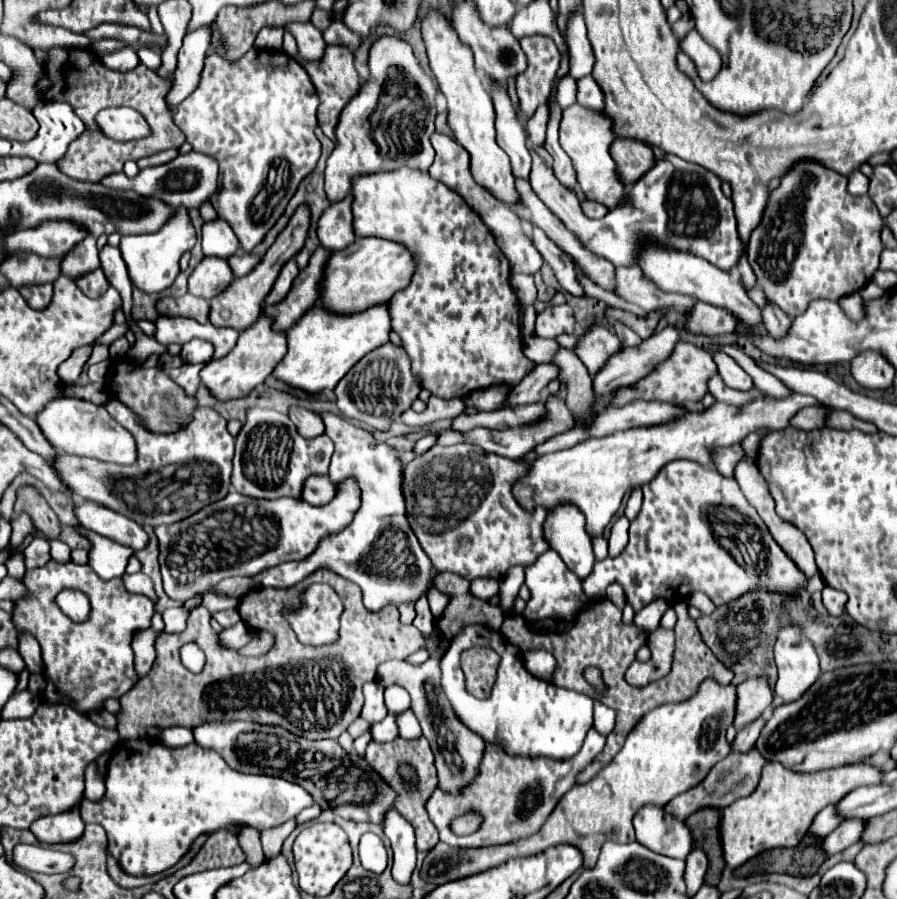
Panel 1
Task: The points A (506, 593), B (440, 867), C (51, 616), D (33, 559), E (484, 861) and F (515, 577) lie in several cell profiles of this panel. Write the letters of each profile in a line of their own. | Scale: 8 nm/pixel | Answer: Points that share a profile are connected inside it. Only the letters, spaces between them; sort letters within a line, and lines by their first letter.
A F
B E
C
D

